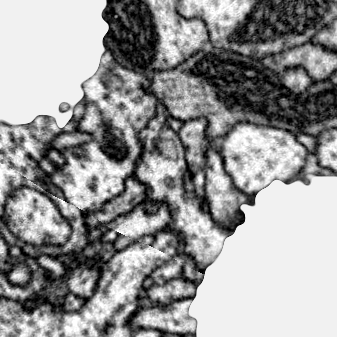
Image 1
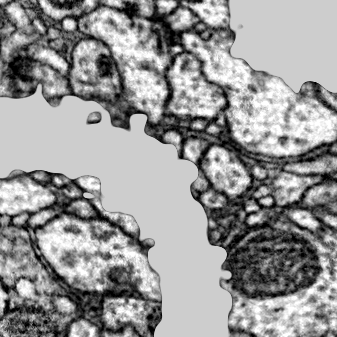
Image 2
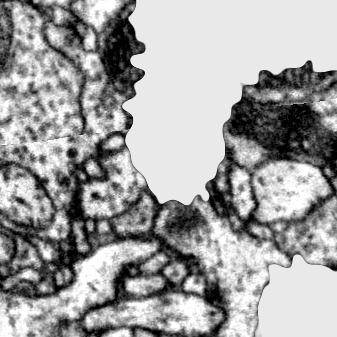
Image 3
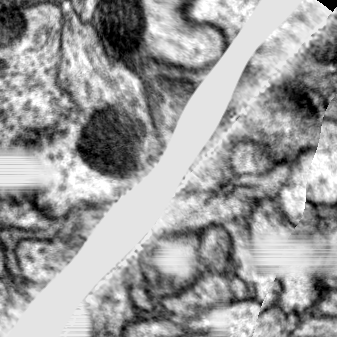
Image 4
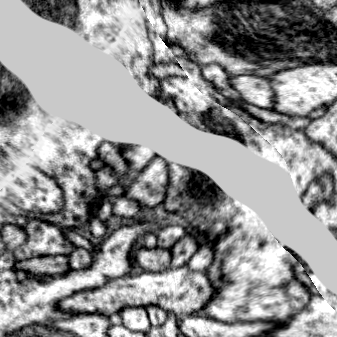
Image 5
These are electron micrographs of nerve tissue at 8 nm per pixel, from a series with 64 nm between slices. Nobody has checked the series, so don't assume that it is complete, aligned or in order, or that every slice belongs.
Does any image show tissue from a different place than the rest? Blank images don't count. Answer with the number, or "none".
2

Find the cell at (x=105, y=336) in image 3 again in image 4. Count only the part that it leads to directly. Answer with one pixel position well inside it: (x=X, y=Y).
(x=146, y=336)

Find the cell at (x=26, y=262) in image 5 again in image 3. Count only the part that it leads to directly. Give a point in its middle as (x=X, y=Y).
(x=45, y=286)

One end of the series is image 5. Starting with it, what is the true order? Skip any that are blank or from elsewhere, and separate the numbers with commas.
5, 3, 1, 4

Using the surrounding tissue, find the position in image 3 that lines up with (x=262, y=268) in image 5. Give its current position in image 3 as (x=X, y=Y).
(x=241, y=297)

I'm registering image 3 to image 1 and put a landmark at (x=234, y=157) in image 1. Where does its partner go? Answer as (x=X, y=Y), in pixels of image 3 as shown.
(x=266, y=186)

